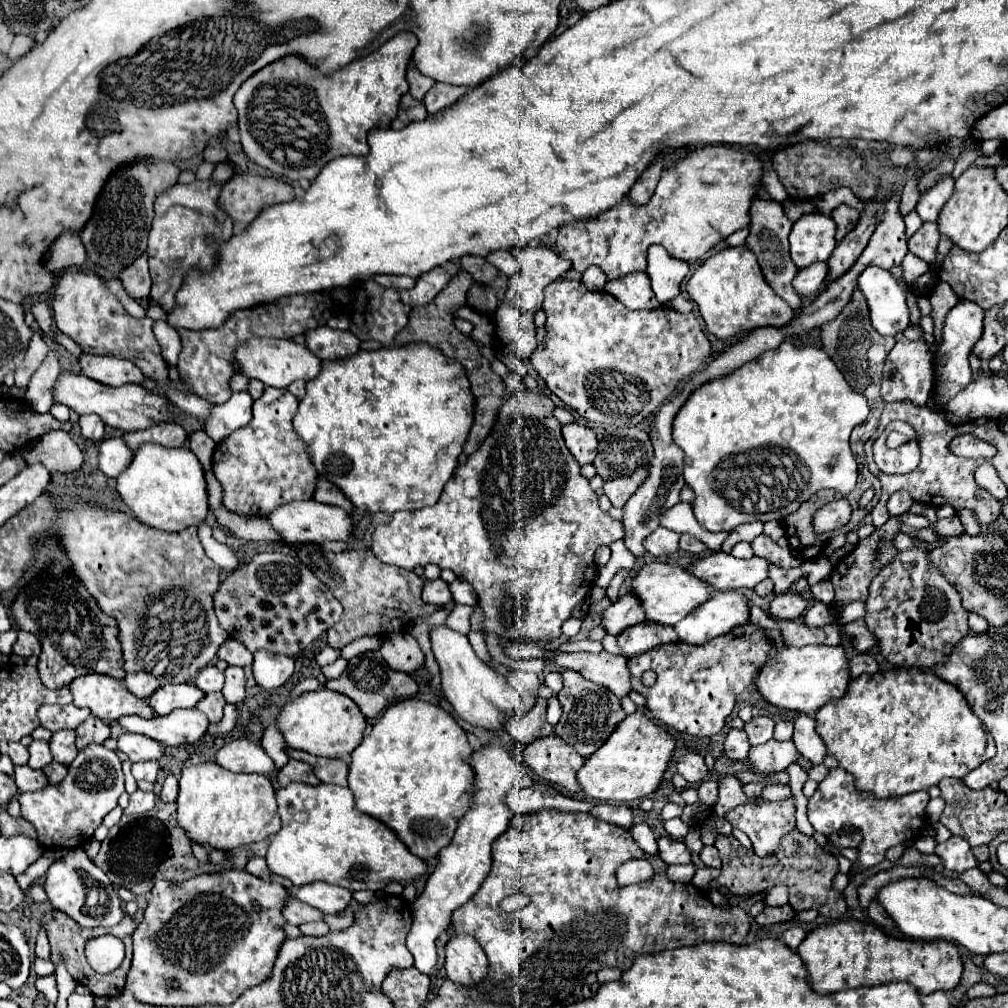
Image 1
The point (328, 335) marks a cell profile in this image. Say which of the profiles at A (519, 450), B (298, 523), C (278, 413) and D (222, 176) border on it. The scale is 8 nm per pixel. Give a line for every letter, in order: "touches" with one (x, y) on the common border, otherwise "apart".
A: apart
B: apart
C: apart
D: apart

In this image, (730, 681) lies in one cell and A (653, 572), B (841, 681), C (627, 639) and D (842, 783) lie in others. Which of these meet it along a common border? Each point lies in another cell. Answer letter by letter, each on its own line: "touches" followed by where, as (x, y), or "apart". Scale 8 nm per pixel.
A: apart
B: touches (759, 671)
C: touches (652, 648)
D: apart

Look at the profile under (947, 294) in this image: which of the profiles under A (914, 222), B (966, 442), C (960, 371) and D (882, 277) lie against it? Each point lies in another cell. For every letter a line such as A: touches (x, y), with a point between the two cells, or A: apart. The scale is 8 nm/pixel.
A: apart
B: apart
C: touches (945, 319)
D: touches (932, 288)

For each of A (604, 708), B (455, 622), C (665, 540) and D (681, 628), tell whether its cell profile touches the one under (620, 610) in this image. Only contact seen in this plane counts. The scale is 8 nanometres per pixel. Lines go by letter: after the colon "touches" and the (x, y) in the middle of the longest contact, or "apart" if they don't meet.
A: apart
B: apart
C: apart
D: apart

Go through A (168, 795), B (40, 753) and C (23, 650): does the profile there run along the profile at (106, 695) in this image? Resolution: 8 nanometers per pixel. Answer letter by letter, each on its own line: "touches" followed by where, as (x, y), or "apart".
A: apart
B: apart
C: apart

